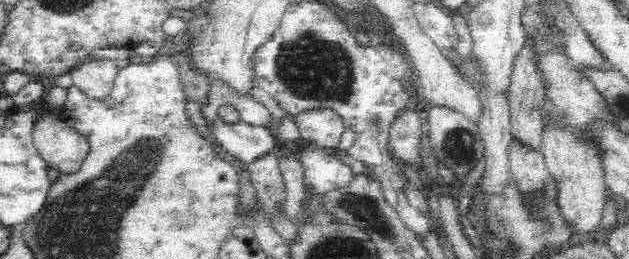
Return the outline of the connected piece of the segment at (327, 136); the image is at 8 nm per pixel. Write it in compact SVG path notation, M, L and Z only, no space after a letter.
M330 110L302 113L293 120L298 125L301 138L305 142L314 142L319 149L338 148L345 131L342 121Z

